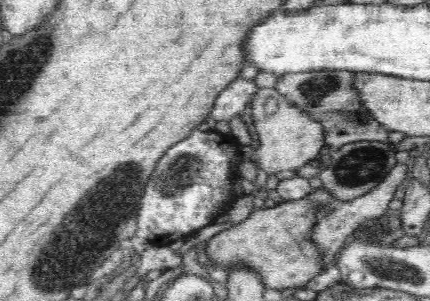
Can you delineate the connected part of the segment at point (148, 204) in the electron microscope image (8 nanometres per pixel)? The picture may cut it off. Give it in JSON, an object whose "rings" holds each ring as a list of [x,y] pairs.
{"rings":[[[194,129],[186,137],[174,143],[158,161],[150,181],[146,183],[144,197],[140,201],[135,235],[148,239],[152,246],[177,246],[189,235],[210,223],[214,209],[232,205],[234,193],[226,197],[228,175],[238,167],[240,143],[232,135]]]}

